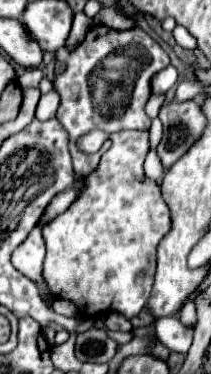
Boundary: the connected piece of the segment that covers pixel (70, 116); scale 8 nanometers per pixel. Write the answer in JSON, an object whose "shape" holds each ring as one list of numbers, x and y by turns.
{"shape":[[95,24,85,40,75,48,61,48,57,60,67,64,67,70,55,78,55,88,61,94,61,106,57,120,69,134,69,152,73,158,73,170,77,174,91,174,101,156,109,150,111,142,105,142,99,152,85,154,77,150,77,138,95,128,107,134,119,130,149,130,151,118,145,114,145,104,151,96,151,78,169,64,165,50,143,30,113,30,109,26]]}

